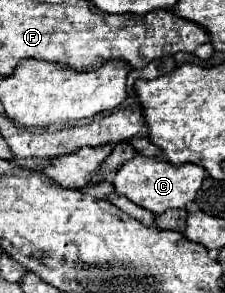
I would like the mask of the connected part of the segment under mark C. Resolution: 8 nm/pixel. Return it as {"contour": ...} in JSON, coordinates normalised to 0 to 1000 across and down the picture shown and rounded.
{"contour":[[[609,526],[511,587],[502,635],[529,662],[564,669],[609,703],[653,710],[680,730],[724,730],[733,717],[760,717],[760,710],[822,710],[831,689],[849,689],[867,676],[911,601],[920,601],[920,587],[876,560],[769,567],[733,546]]]}

